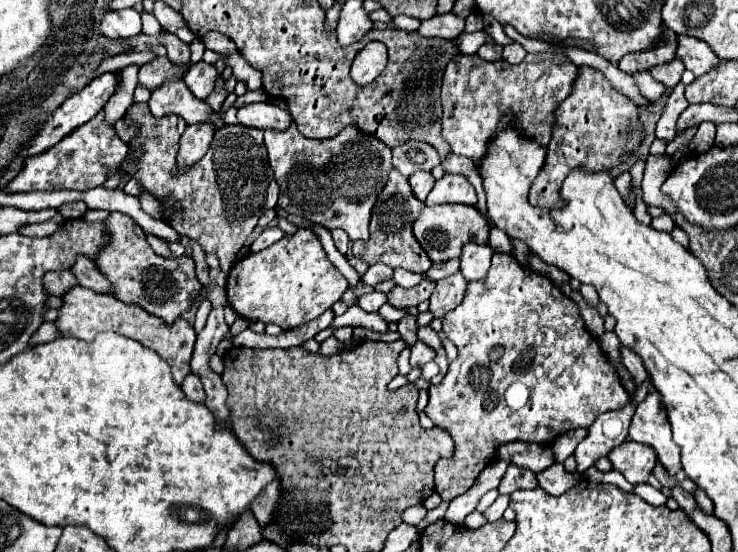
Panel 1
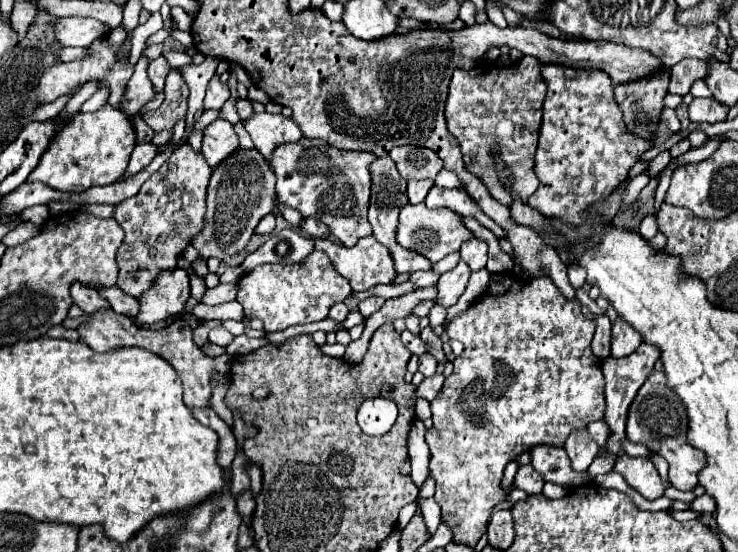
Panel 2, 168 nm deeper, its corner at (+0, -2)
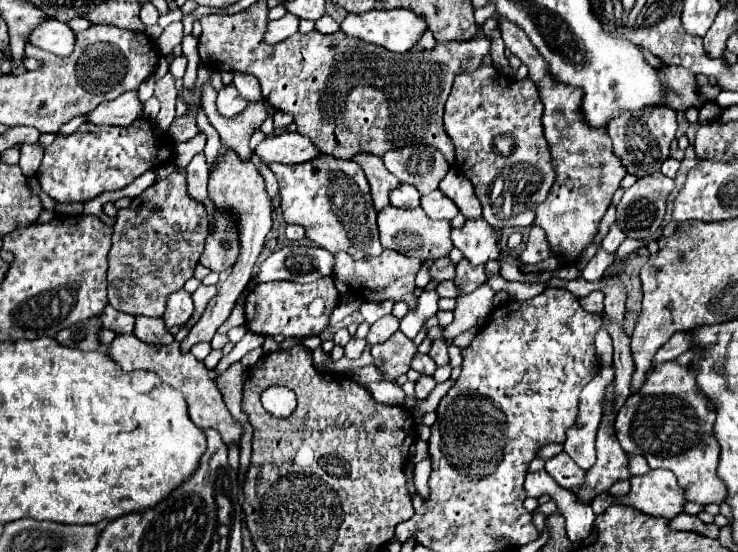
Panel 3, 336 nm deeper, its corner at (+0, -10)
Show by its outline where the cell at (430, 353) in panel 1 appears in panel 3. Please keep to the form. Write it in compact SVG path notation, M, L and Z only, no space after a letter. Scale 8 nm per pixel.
M421 375L419 381L415 383L415 397L417 399L425 399L433 391L435 385L437 385L437 381L431 375Z

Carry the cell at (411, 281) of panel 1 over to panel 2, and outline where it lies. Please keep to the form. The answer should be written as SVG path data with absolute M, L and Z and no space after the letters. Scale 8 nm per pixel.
M427 271L427 273L413 273L413 275L411 275L411 281L413 281L417 287L435 285L437 279L439 279L439 273L433 273L433 271Z

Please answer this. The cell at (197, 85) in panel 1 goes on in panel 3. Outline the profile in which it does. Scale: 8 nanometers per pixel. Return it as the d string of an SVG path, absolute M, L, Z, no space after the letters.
M231 83L231 85L225 85L225 87L217 93L215 105L217 105L219 115L223 115L223 117L233 117L233 115L239 115L239 113L245 109L247 101L239 97L235 85Z

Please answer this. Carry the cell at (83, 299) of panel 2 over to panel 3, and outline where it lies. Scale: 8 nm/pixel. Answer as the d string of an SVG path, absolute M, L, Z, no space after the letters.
M107 305L103 309L99 319L101 319L103 327L107 327L107 329L111 329L115 333L133 333L133 317L127 315L127 313L119 313L111 305Z

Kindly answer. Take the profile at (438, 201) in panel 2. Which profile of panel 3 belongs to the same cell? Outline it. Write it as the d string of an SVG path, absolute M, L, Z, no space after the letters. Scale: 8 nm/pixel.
M439 189L429 193L429 195L423 195L421 207L431 219L449 219L451 221L459 213L457 205L449 197L445 197Z

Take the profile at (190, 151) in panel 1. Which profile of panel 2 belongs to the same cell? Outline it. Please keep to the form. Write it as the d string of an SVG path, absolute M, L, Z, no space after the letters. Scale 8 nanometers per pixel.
M189 143L173 151L171 159L161 165L141 187L141 191L115 205L115 221L125 231L123 243L117 249L119 277L117 287L139 299L151 287L159 271L173 271L193 237L203 229L205 195L211 177L211 167L195 153Z

